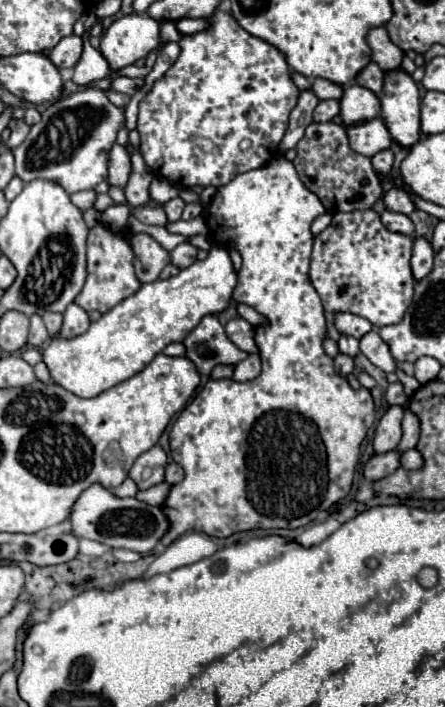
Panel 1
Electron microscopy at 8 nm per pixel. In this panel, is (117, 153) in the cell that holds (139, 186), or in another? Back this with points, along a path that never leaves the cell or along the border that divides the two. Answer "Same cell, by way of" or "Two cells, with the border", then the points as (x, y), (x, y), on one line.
Two cells, with the border (123, 188), (124, 184), (127, 184), (128, 176), (130, 176), (131, 174), (131, 162), (129, 159), (129, 154), (127, 153), (126, 146)

